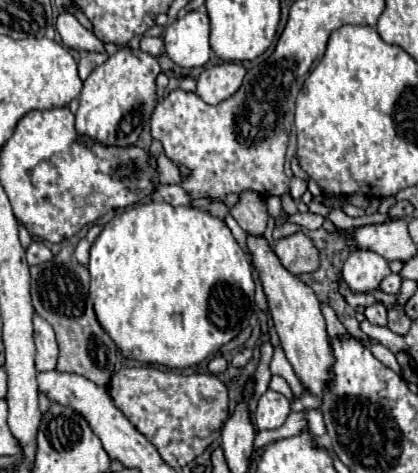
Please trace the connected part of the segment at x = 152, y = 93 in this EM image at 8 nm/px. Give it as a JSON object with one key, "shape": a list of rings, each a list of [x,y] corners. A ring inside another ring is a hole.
{"shape":[[[130,47],[118,49],[106,63],[96,67],[84,81],[80,93],[80,107],[76,111],[76,131],[108,147],[130,147],[136,143],[144,125],[148,125],[156,105],[156,75],[160,73],[158,61],[144,51]]]}

